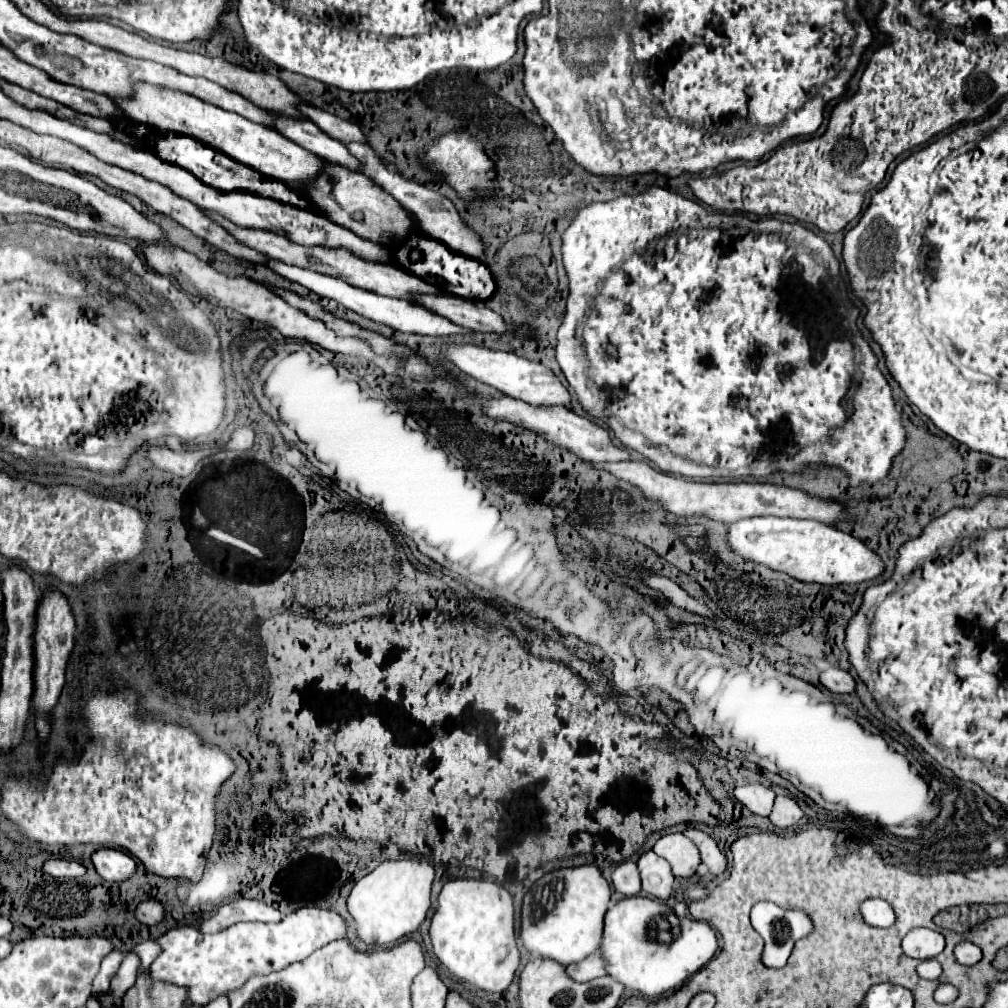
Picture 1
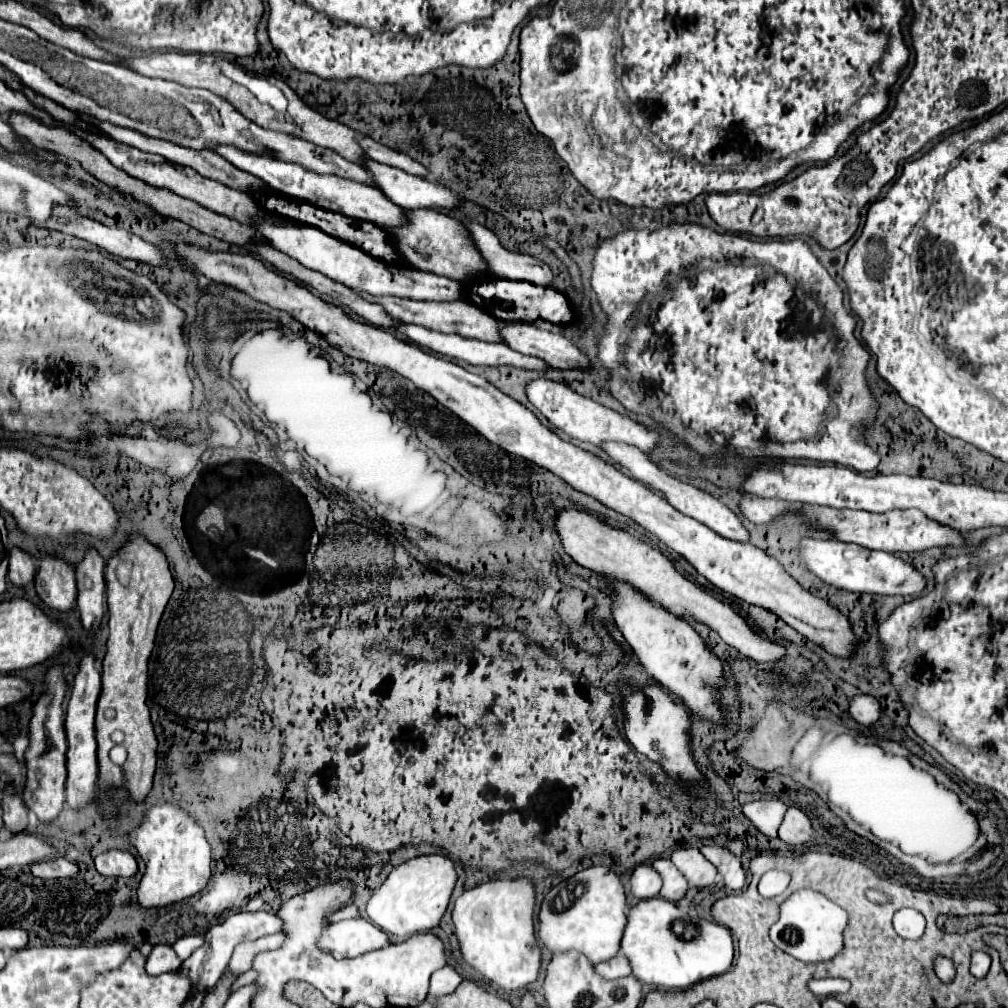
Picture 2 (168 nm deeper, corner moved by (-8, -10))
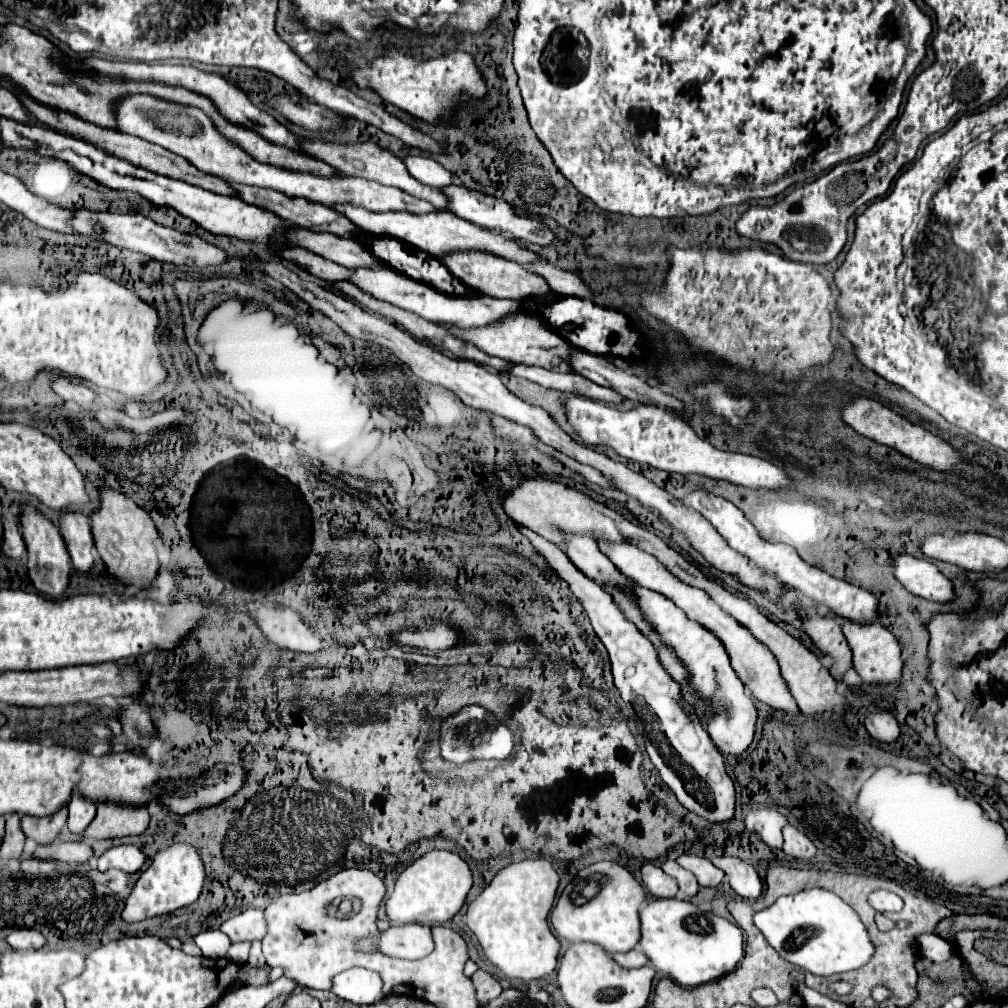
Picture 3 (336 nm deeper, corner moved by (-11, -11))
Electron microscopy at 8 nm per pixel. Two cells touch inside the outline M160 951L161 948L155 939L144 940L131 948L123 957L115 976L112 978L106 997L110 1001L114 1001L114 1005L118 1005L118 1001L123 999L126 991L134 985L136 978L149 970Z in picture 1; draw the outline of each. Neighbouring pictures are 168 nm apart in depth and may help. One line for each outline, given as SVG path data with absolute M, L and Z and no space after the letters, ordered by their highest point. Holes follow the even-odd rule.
M155 939L144 940L131 948L132 953L137 955L140 960L140 966L138 966L138 970L136 972L136 976L142 976L142 974L149 970L150 965L153 963L154 959L156 959L157 954L160 953L161 948L157 945L157 941Z
M131 951L127 952L112 978L110 990L106 994L110 1001L114 1001L114 1005L118 1005L118 1001L123 999L126 991L136 982L138 966L140 966L140 960L137 955Z

